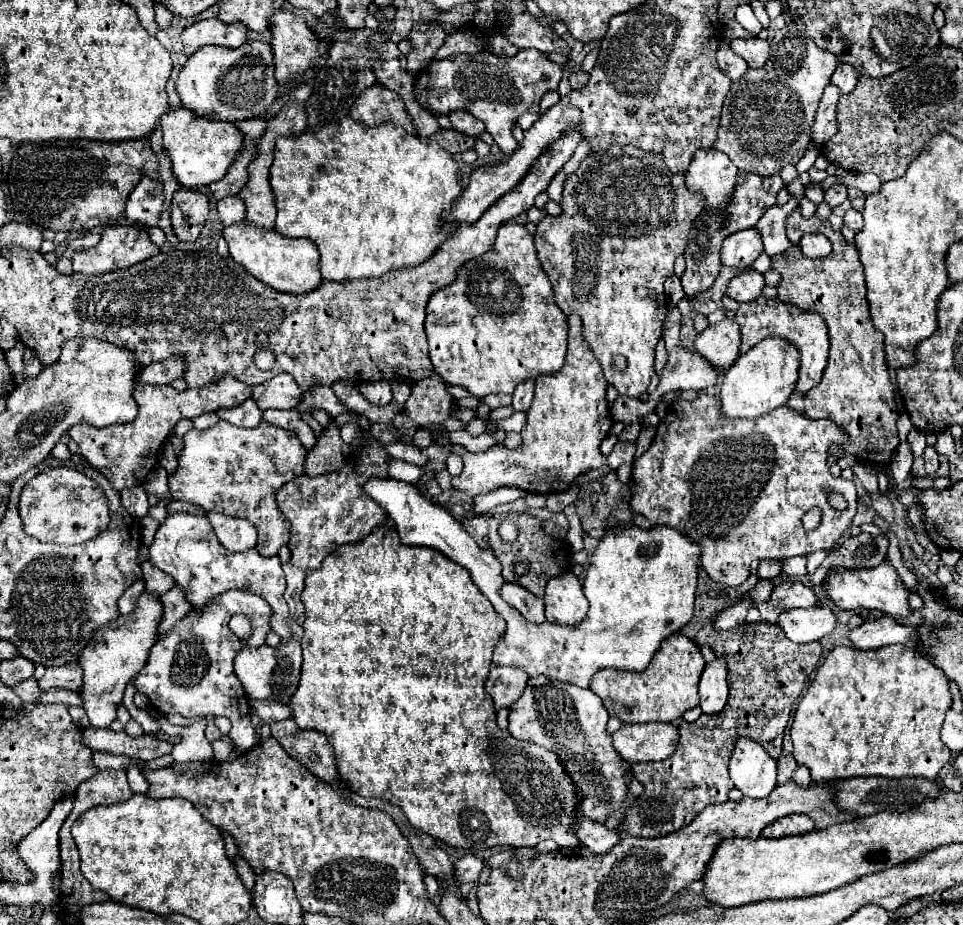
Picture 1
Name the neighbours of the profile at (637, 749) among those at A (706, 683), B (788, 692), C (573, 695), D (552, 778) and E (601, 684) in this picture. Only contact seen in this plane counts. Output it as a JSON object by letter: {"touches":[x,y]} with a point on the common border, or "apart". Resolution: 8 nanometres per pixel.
{"A":"apart","B":{"touches":[666,757]},"C":{"touches":[618,752]},"D":"apart","E":{"touches":[647,722]}}

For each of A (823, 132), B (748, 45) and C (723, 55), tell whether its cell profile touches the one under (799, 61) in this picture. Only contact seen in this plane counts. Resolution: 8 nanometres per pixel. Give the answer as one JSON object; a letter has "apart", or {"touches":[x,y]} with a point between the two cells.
{"A":{"touches":[816,113]},"B":{"touches":[767,58]},"C":{"touches":[742,77]}}

